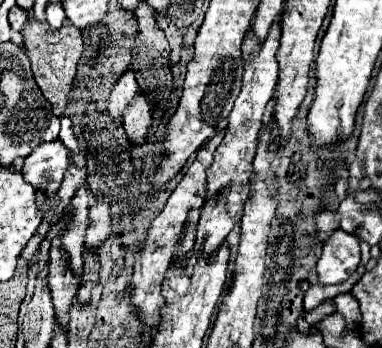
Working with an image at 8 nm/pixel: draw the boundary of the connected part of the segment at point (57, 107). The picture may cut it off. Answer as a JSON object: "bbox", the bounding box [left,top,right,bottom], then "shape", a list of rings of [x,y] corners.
{"bbox":[21,18,83,116],"shape":[[[31,18],[25,24],[25,28],[21,30],[21,34],[25,38],[23,48],[27,50],[27,56],[31,60],[33,78],[35,78],[37,86],[41,88],[43,96],[49,100],[53,114],[61,116],[65,106],[67,106],[67,94],[71,90],[75,68],[77,68],[77,62],[79,62],[81,52],[83,52],[81,30],[73,28],[73,24],[69,20],[65,20],[61,28],[51,28],[47,22],[39,22],[39,20]]]}

